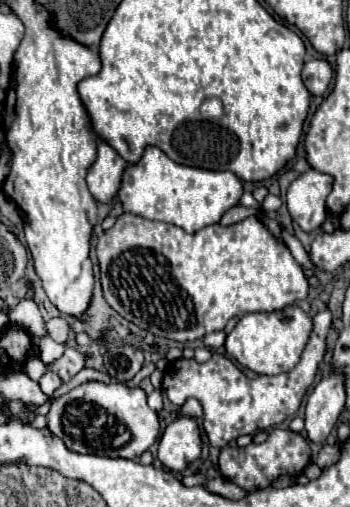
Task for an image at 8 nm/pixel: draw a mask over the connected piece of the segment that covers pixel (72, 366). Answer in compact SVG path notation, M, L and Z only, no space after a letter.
M65 350L59 360L47 364L47 370L55 372L55 374L61 378L61 382L65 384L65 382L69 382L79 370L85 368L85 358L87 358L87 356L81 354L81 352L75 352L75 356L77 356L79 360L69 360L69 350Z

